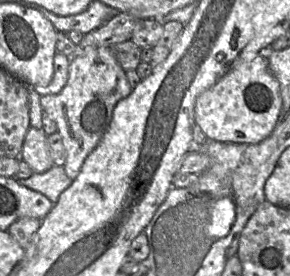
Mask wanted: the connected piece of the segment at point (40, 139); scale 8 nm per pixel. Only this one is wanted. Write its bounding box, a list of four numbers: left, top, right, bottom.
[22,128,54,173]

